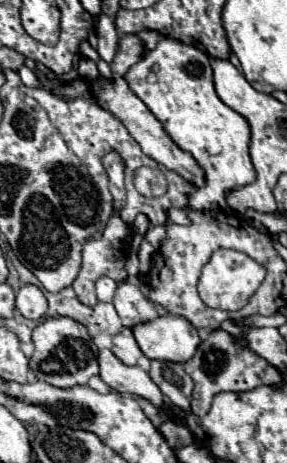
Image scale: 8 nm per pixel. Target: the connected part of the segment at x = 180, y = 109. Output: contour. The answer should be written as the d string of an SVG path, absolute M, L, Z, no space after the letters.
M167 37L155 49L145 51L123 79L165 125L169 137L205 169L207 185L197 189L193 199L189 197L189 203L195 205L191 209L225 209L225 191L255 181L255 169L249 157L249 123L217 97L207 53Z

